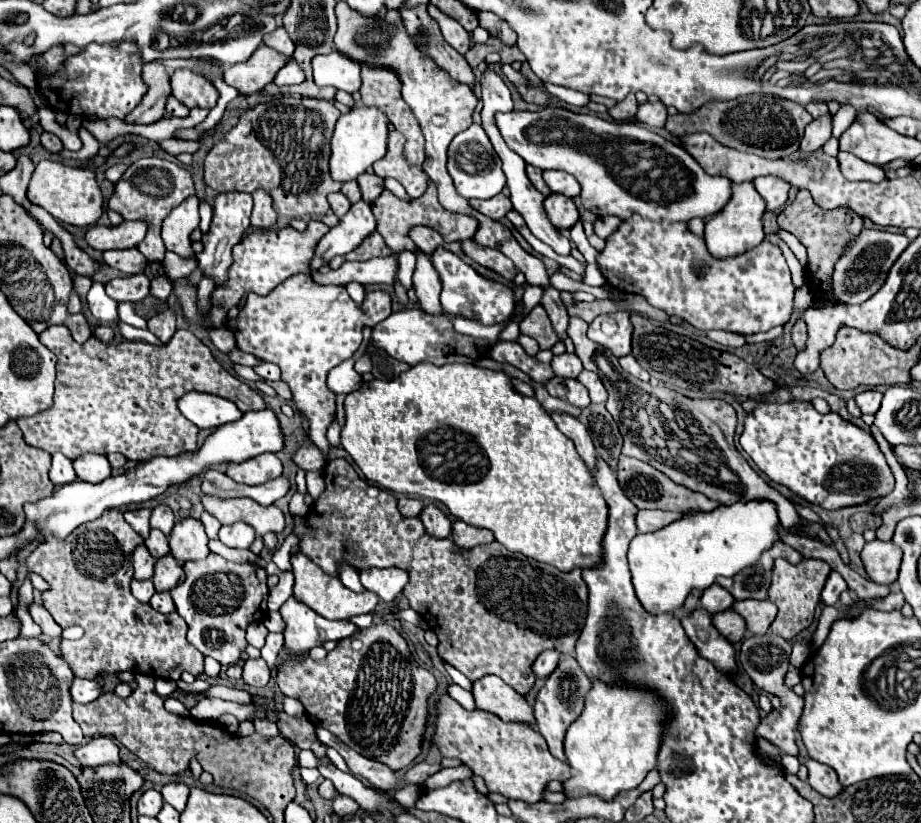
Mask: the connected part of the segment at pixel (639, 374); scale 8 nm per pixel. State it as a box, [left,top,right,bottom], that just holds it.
[619,354,649,380]

